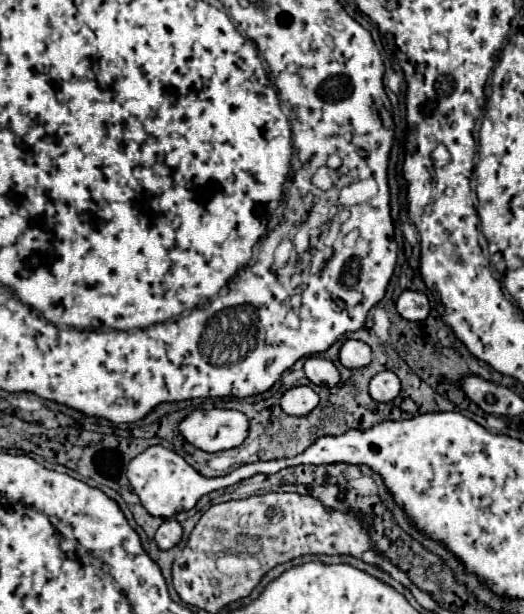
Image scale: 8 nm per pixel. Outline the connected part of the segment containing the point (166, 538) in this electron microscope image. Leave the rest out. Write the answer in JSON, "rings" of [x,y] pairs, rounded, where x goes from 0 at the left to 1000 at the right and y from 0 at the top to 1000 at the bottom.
{"rings":[[[319,844],[319,847],[303,857],[303,863],[300,863],[300,870],[296,870],[296,883],[300,883],[300,889],[303,889],[307,896],[323,896],[323,893],[330,893],[330,889],[345,879],[345,873],[349,873],[345,853],[342,853],[334,844]]]}

